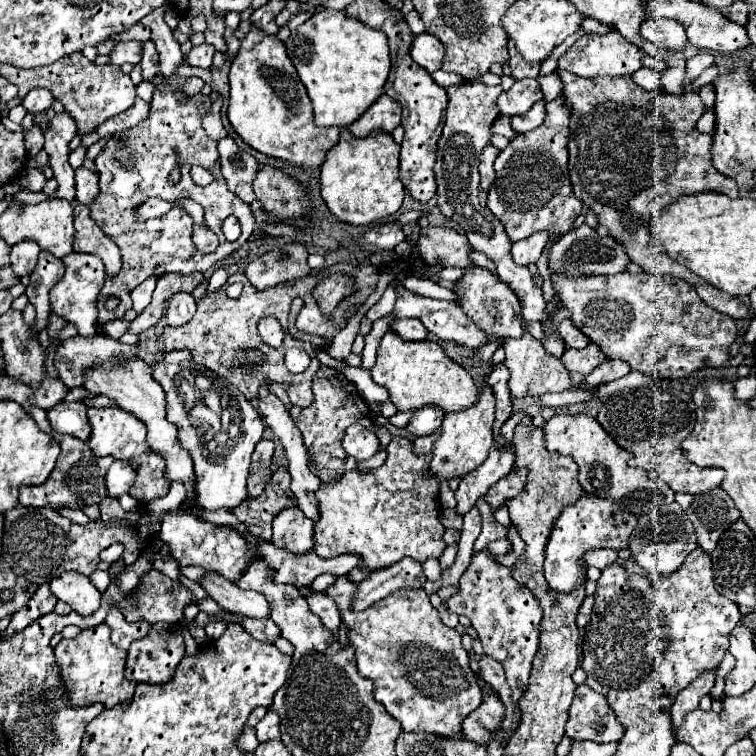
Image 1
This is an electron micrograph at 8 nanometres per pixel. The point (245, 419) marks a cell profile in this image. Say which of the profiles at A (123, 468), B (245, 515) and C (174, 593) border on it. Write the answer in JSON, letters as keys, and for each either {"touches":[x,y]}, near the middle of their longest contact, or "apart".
{"A":"apart","B":{"touches":[239,504]},"C":"apart"}

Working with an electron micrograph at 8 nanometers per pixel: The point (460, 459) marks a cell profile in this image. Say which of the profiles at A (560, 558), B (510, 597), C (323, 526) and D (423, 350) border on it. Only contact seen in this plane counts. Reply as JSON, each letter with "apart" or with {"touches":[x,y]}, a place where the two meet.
{"A":"apart","B":"apart","C":{"touches":[431,468]},"D":{"touches":[467,406]}}

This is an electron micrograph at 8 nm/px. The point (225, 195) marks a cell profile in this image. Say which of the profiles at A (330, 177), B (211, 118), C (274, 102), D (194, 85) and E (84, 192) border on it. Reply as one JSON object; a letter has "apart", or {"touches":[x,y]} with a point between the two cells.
{"A":"apart","B":{"touches":[204,128]},"C":"apart","D":{"touches":[188,95]},"E":{"touches":[98,189]}}

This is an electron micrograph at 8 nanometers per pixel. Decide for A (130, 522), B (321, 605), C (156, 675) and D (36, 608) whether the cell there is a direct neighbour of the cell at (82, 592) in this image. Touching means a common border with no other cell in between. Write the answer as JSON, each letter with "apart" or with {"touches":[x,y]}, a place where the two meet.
{"A":{"touches":[68,571]},"B":"apart","C":"apart","D":{"touches":[52,592]}}

